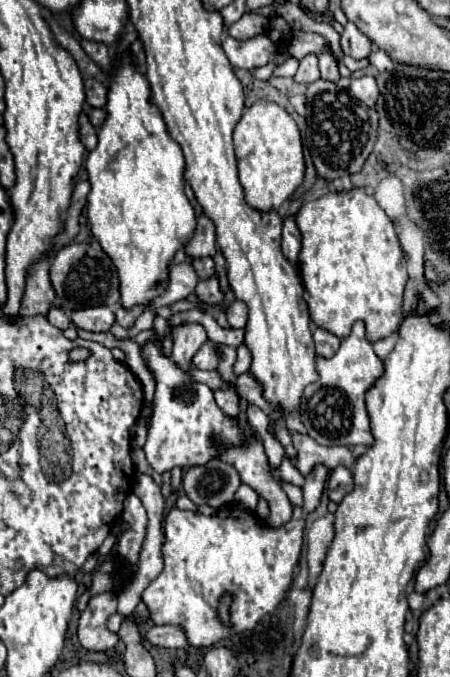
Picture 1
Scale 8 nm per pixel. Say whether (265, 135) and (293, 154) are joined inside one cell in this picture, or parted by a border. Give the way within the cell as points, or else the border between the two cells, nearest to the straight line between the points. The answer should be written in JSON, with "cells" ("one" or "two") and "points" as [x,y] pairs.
{"cells":"one","points":[[281,138]]}

